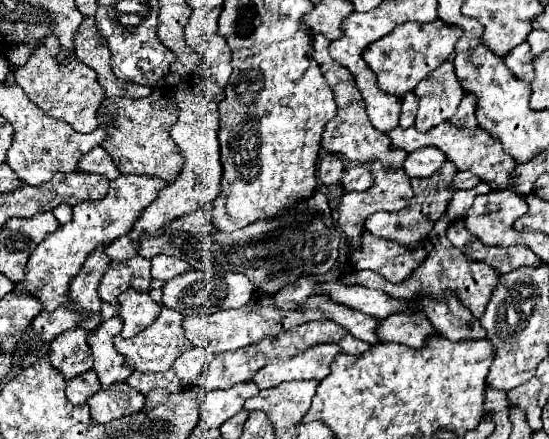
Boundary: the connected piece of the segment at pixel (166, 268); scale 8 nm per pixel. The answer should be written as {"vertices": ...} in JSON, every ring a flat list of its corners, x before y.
{"vertices":[[156,256,150,262,152,262,152,278,162,280,162,282,166,282,178,274,184,274,190,268,188,262,184,262,180,258,172,258,172,256]]}

